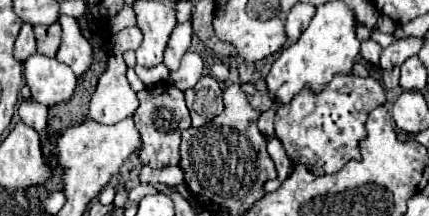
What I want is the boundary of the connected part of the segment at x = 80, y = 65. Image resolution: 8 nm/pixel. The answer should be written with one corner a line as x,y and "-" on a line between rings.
61,16
59,24
63,28
63,40
61,40
61,46
59,46
59,52
55,58
59,62
67,64
77,76
81,76
91,66
93,48
89,44
89,40
81,34
81,28
75,18

